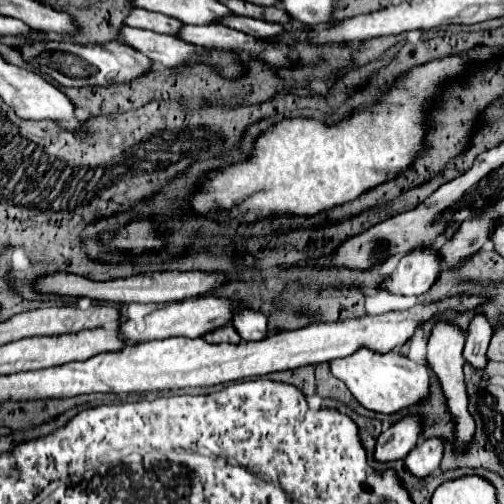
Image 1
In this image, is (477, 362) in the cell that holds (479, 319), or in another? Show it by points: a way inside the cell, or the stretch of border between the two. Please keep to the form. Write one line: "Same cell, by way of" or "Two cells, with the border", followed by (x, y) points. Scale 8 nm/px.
Same cell, by way of (467, 355)

